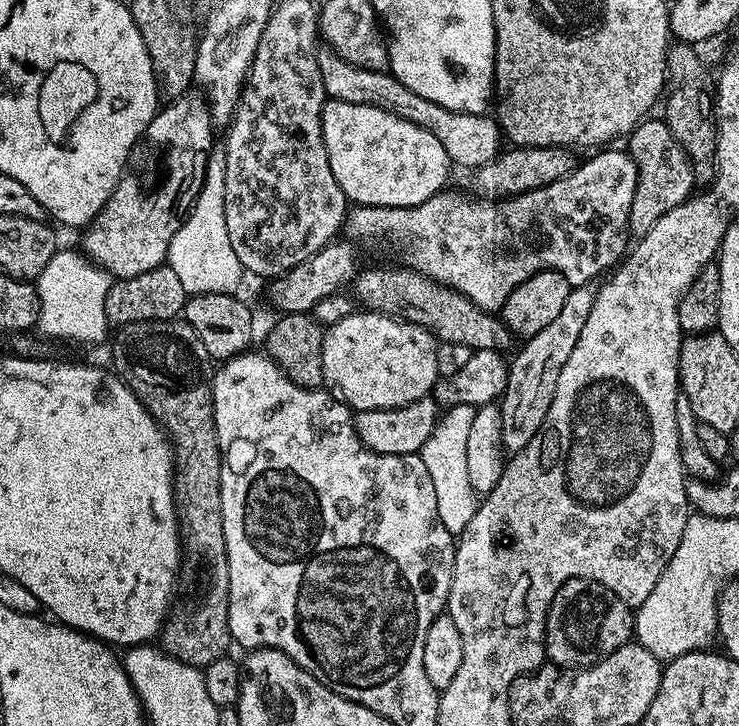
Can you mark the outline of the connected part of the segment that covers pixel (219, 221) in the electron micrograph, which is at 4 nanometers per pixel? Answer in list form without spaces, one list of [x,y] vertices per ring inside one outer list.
[[[216,174],[213,180],[204,184],[196,205],[189,216],[183,217],[180,228],[168,247],[167,267],[178,274],[178,282],[182,282],[185,293],[203,294],[206,292],[235,293],[239,286],[242,269],[240,259],[230,242],[230,234],[226,230],[226,214],[224,213],[224,177]]]

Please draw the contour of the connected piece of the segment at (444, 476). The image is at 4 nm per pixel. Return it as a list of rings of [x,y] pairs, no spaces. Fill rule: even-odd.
[[[459,402],[453,405],[445,416],[439,417],[436,429],[420,447],[418,455],[430,474],[430,482],[434,482],[434,494],[438,498],[438,518],[442,518],[442,526],[446,526],[450,533],[459,534],[466,530],[478,507],[478,496],[472,493],[474,475],[468,467],[468,435],[476,417],[476,408]]]

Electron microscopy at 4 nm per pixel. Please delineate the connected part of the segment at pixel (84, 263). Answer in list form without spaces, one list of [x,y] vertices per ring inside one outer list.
[[[57,250],[40,275],[35,277],[34,287],[40,301],[38,328],[56,340],[92,344],[102,339],[104,331],[110,328],[106,314],[110,276],[103,268],[89,263],[79,251],[76,252]]]

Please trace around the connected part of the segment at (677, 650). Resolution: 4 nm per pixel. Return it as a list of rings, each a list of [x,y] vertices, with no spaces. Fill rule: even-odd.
[[[680,542],[664,572],[658,578],[650,598],[634,612],[634,636],[657,658],[675,658],[694,652],[718,632],[718,589],[711,582],[714,560],[708,542]]]

